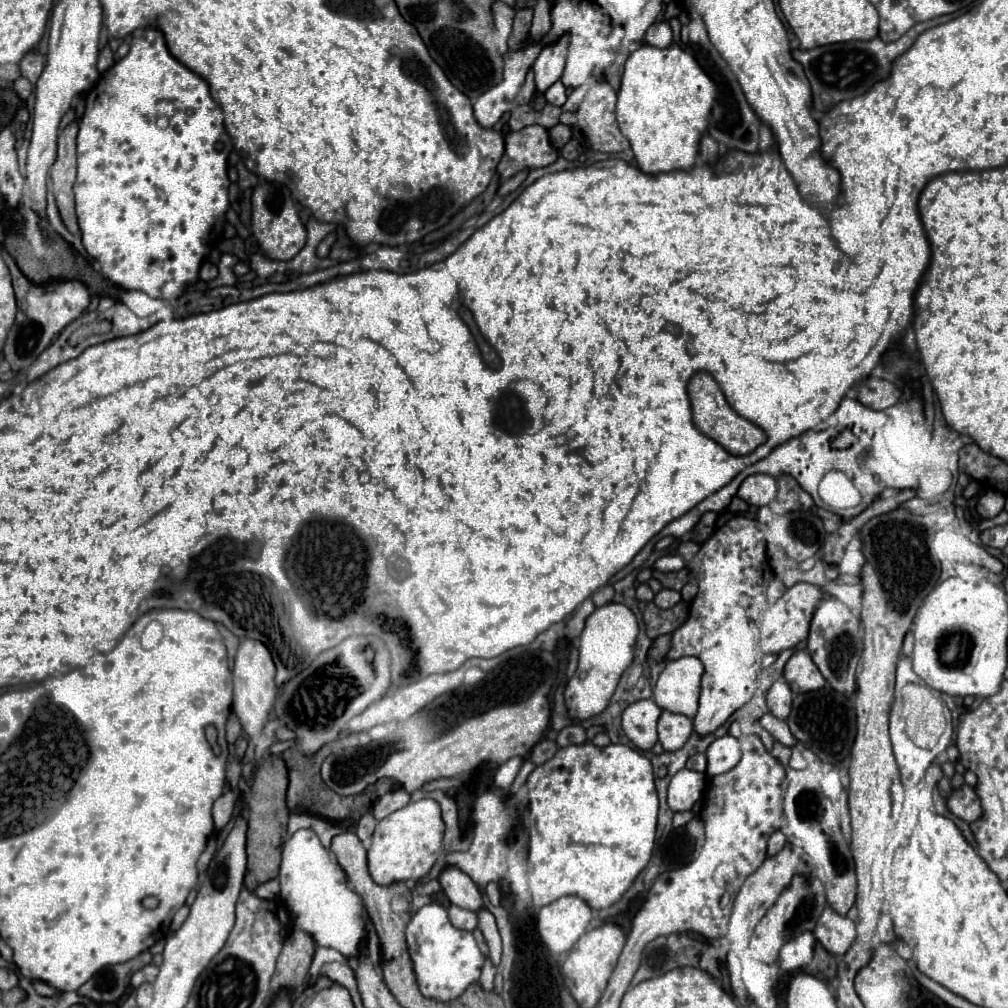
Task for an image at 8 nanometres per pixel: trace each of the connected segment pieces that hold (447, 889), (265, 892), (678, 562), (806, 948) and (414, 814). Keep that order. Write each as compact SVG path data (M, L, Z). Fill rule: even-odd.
M452 865L444 867L444 871L438 877L438 883L442 885L442 889L452 905L458 905L458 907L470 909L470 911L478 911L484 905L482 893L476 887L476 883L464 871L460 871Z
M270 879L270 881L262 883L262 885L258 885L254 893L256 893L258 897L262 897L262 899L274 899L274 897L278 895L278 891L280 891L278 881L276 881L276 879Z
M664 555L664 557L660 557L658 561L656 561L656 569L658 571L680 571L682 567L684 567L686 563L684 563L684 559L680 557L680 555Z
M812 931L800 933L798 937L790 939L790 941L780 949L780 959L778 959L780 969L786 971L786 973L804 969L804 967L812 961L814 945L816 945L816 939L814 939L814 933L812 933Z
M420 799L408 803L404 809L394 811L376 825L372 845L368 849L368 869L378 885L390 885L396 881L416 881L424 877L442 849L444 823L440 807L432 799Z

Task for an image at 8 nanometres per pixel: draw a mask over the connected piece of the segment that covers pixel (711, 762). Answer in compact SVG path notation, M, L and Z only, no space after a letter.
M724 735L724 737L716 739L708 747L706 755L708 755L708 769L706 769L706 773L710 777L714 777L714 775L726 773L732 767L736 767L736 763L740 761L740 745L738 745L738 741L732 735Z

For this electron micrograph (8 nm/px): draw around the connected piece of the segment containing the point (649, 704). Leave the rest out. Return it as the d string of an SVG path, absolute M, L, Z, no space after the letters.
M652 699L636 701L622 713L622 729L638 749L648 751L658 741L656 721L660 713L662 709Z

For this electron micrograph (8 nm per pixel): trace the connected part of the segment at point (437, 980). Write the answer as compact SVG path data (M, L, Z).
M438 903L424 905L410 919L406 927L406 943L414 963L414 973L416 973L416 983L420 985L420 993L436 1001L452 1001L460 997L468 985L478 981L480 969L486 959L480 953L472 933L452 927L446 909Z

